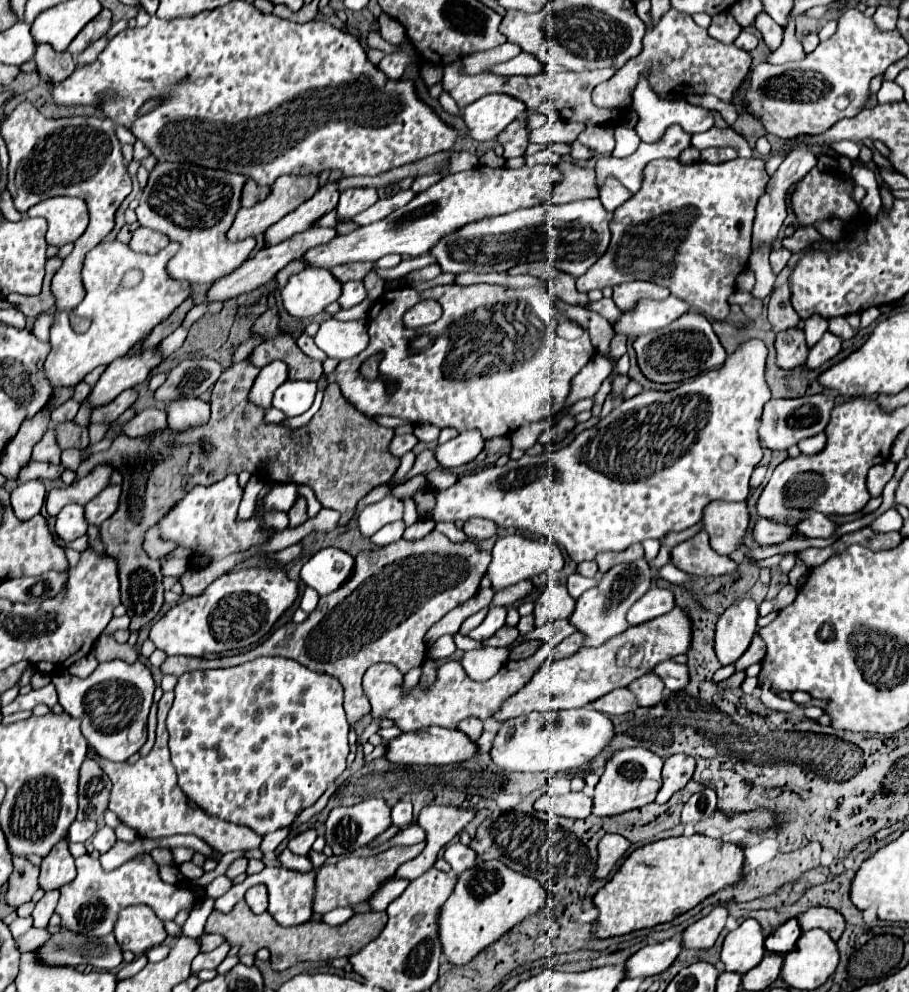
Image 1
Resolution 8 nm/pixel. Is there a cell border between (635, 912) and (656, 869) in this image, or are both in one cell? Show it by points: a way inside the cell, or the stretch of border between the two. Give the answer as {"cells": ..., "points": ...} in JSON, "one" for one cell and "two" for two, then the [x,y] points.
{"cells":"one","points":[[641,891]]}

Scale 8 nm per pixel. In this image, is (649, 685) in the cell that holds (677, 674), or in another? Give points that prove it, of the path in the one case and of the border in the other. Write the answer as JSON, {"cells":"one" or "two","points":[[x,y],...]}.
{"cells":"two","points":[[651,673],[657,675],[657,677],[660,677],[663,680],[663,683],[666,687],[666,691]]}

